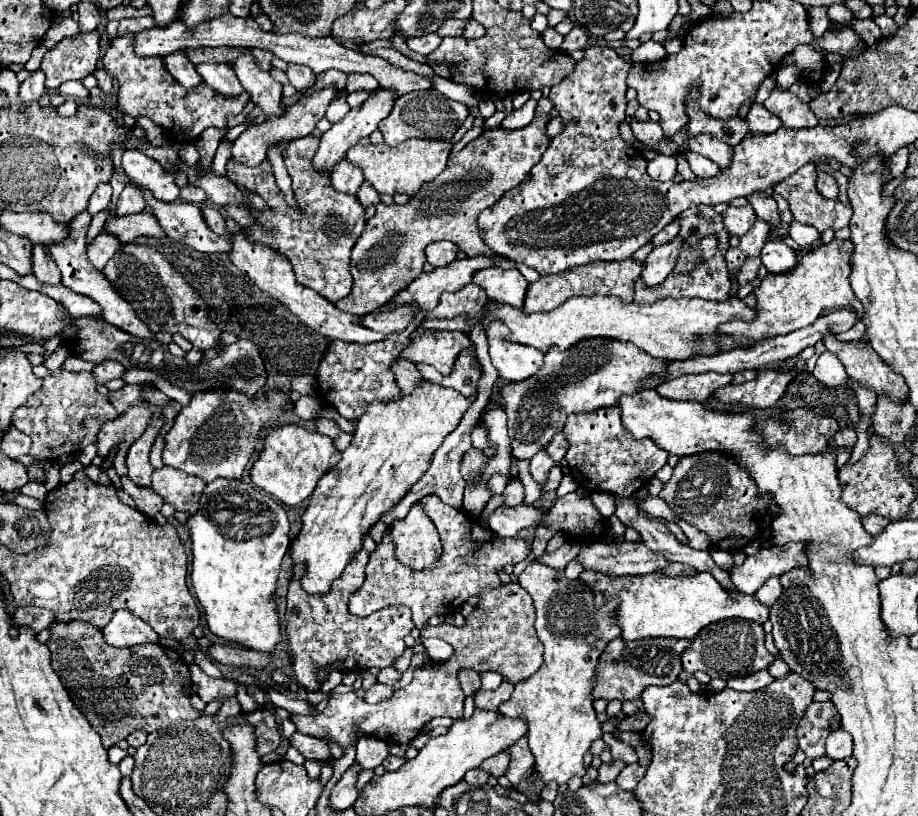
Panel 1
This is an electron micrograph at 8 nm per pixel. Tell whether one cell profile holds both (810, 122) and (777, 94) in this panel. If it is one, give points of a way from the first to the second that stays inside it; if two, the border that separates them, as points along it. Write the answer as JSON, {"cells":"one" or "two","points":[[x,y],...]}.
{"cells":"one","points":[[810,119]]}

